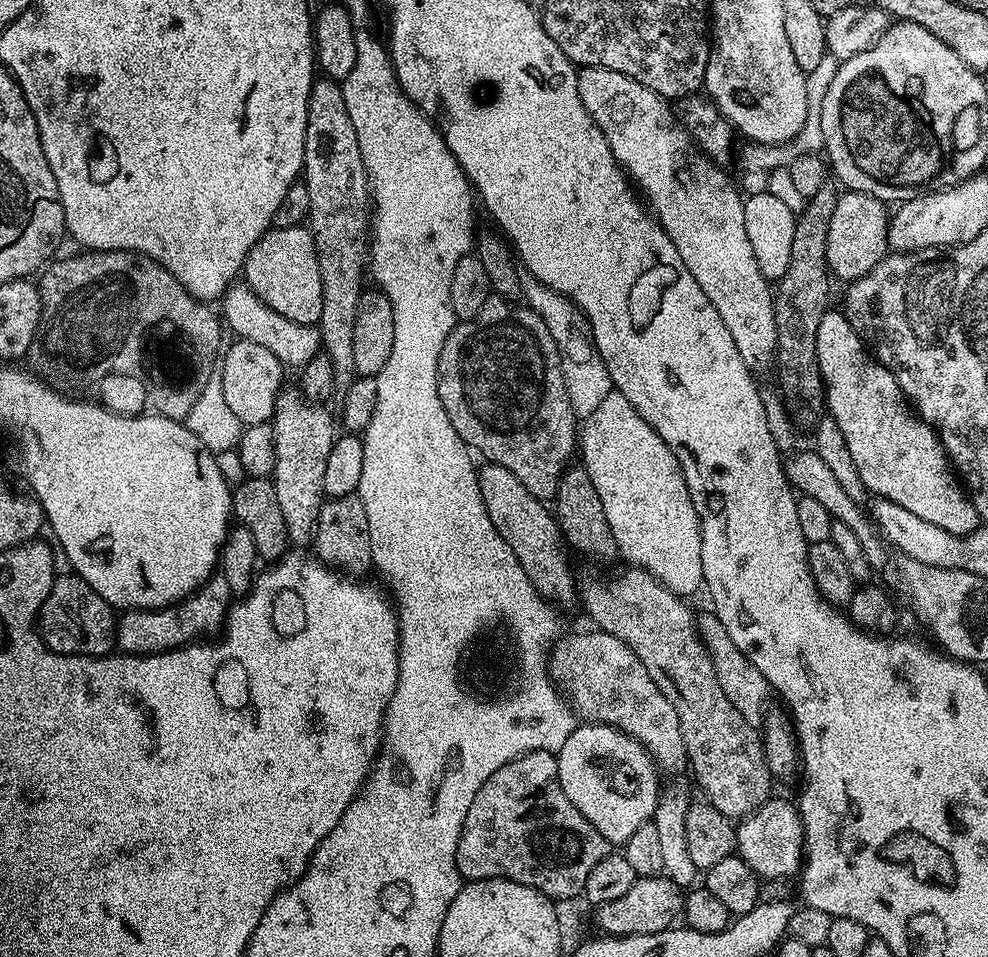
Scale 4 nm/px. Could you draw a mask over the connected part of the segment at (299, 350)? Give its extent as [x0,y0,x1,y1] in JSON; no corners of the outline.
[223,283,321,369]

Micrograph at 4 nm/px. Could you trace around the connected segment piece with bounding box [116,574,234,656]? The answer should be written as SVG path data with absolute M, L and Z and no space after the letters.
M213 574L209 576L208 581L205 584L201 584L196 591L191 592L187 598L184 600L180 600L176 604L171 604L170 606L166 606L165 608L138 608L135 610L124 610L119 613L117 622L116 622L116 643L118 645L119 651L124 654L131 654L134 656L150 656L154 652L168 652L172 648L180 648L184 644L191 644L193 642L199 641L201 638L207 637L209 634L207 632L212 632L215 630L223 629L227 618L228 618L228 610L232 607L234 603L234 597L232 595L232 591L230 590L230 582L226 582L226 578L219 574Z

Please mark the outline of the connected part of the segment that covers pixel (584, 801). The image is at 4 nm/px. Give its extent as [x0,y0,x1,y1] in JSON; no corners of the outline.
[556,723,662,846]

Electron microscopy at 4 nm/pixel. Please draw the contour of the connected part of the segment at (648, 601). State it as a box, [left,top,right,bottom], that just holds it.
[578,566,774,822]

